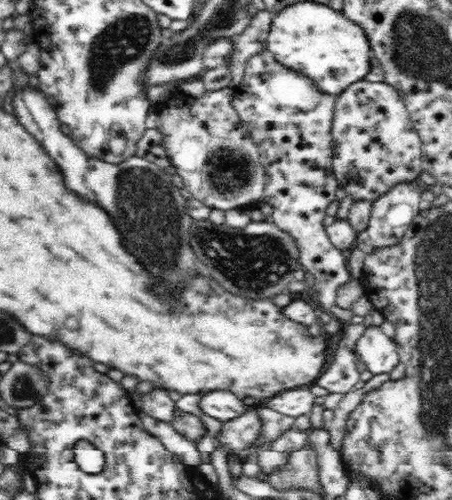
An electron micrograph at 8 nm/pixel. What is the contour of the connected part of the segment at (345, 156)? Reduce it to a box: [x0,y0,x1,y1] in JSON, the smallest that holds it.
[331,78,423,202]

